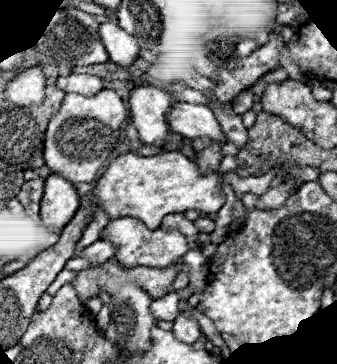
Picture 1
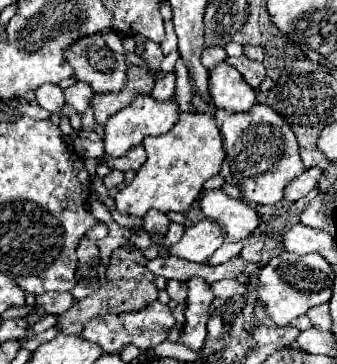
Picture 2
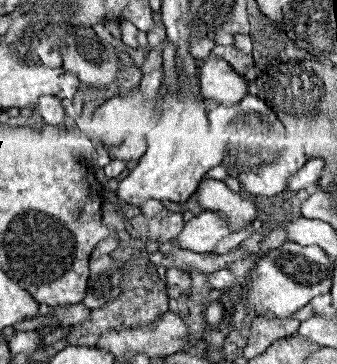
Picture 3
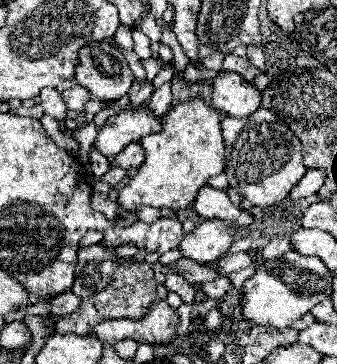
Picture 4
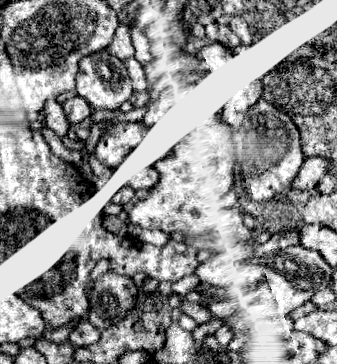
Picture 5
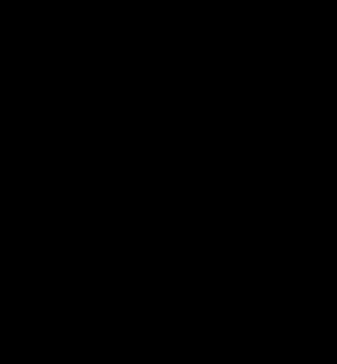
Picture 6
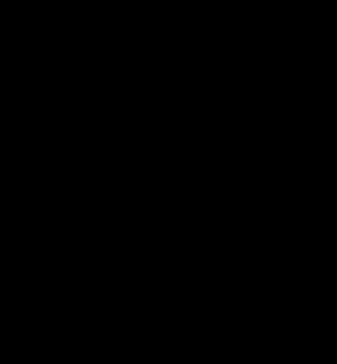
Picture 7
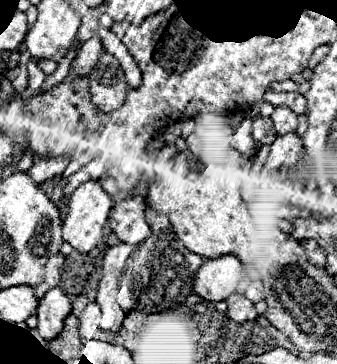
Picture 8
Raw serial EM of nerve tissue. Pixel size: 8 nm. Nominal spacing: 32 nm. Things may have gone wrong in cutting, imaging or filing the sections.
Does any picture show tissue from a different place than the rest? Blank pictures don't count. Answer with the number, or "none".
none

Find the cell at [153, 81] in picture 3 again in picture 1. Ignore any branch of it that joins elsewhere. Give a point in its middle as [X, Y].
[100, 250]

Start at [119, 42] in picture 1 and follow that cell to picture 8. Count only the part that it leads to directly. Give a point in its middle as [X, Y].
[16, 303]

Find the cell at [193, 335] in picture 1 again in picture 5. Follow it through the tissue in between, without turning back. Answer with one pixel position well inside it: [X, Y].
[56, 121]

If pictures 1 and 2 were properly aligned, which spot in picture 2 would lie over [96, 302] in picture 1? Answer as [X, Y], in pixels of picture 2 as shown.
[130, 47]

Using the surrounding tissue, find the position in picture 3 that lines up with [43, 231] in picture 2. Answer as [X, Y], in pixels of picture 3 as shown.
[55, 242]

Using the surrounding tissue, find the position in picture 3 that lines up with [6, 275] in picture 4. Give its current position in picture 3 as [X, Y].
[18, 286]

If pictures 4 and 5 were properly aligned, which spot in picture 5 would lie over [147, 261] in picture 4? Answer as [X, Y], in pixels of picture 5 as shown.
[161, 287]

